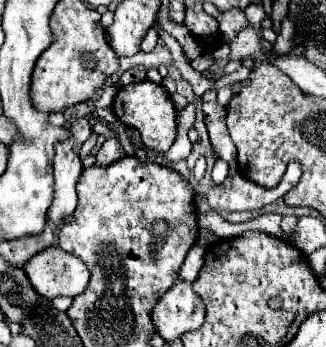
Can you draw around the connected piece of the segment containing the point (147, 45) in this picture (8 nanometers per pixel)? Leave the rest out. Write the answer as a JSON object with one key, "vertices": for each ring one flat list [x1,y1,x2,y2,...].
{"vertices":[[151,27,150,29,140,45,140,51,144,53,153,51,159,38,159,30,153,30,157,29,155,27]]}

